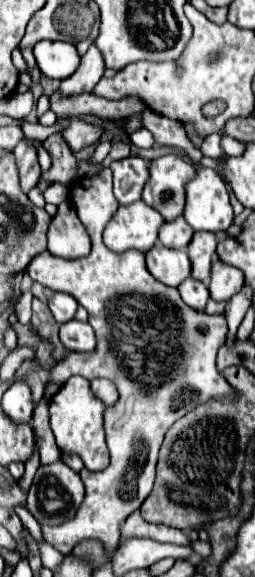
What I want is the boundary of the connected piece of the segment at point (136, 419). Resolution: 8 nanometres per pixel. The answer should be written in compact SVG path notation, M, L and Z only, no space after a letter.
M101 168L97 176L91 178L79 178L73 182L69 190L69 200L77 210L77 216L87 226L87 232L91 236L91 254L83 258L65 260L59 256L53 256L51 252L37 254L25 272L39 284L51 288L53 292L67 292L75 296L75 300L89 312L89 324L95 330L97 346L93 352L80 353L70 352L63 361L51 370L50 381L46 387L44 397L51 398L58 392L61 386L73 375L85 376L87 380L93 378L107 378L111 380L119 390L119 400L105 410L105 432L109 438L109 452L111 452L111 464L101 472L89 472L87 468L81 470L81 480L85 484L85 500L81 508L77 510L73 520L67 520L61 526L41 526L43 538L53 544L61 554L69 554L81 540L95 538L105 544L107 554L113 554L115 546L119 544L119 530L121 524L129 514L141 508L145 498L149 496L155 480L155 464L159 446L163 442L165 432L171 428L173 422L177 422L181 416L185 416L189 410L193 410L197 404L209 402L217 396L233 396L233 388L229 382L217 372L215 368L215 354L221 344L227 340L227 320L225 314L205 314L189 308L177 288L169 288L161 282L157 282L147 266L145 266L145 254L139 250L127 250L127 252L111 252L103 240L101 234L119 208L117 198L111 192L111 170Z

